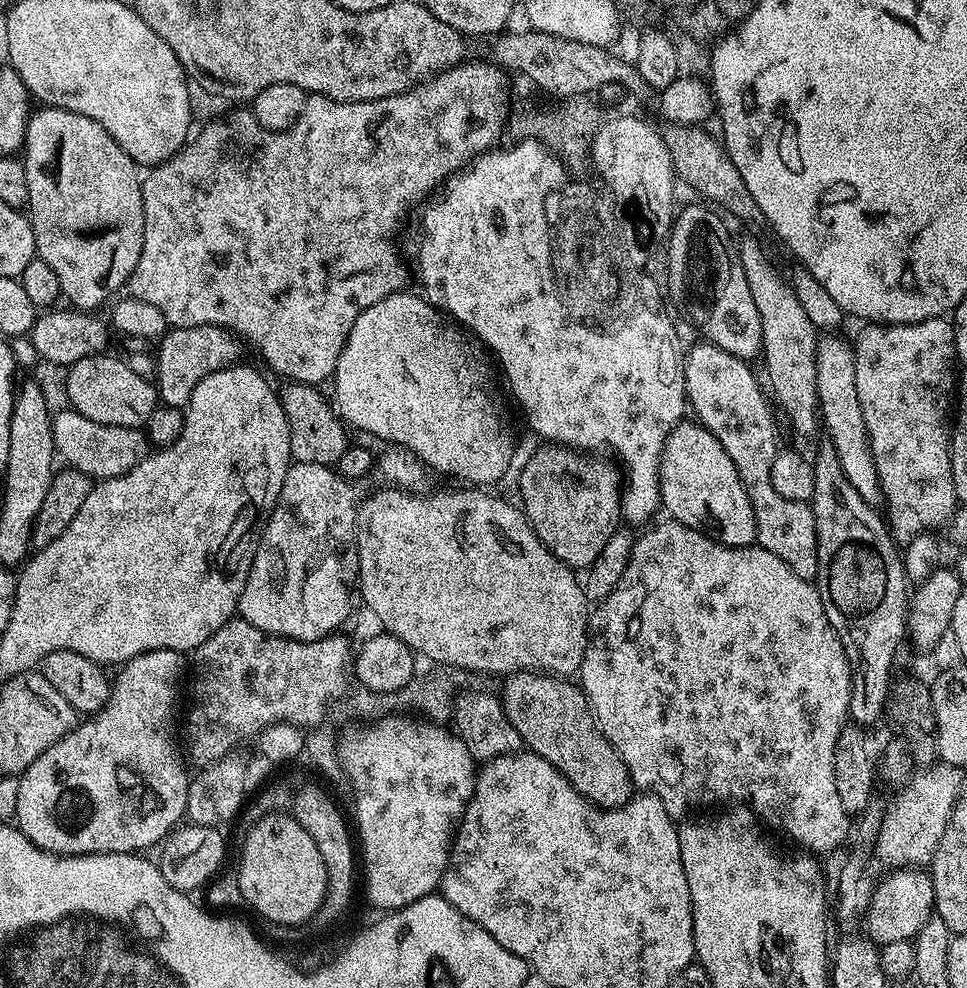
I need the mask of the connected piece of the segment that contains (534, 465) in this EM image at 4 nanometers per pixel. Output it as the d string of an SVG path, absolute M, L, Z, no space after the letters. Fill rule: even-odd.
M540 446L524 464L520 472L520 500L524 517L530 522L534 534L563 562L573 570L587 570L598 558L602 546L621 527L620 498L622 495L622 472L615 463L591 464L587 455L563 446Z

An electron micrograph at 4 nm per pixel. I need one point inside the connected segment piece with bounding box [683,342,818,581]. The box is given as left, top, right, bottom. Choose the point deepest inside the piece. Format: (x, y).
(728, 401)

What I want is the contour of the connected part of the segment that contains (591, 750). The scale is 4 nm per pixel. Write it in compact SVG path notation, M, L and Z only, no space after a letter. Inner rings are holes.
M539 670L513 672L503 677L504 689L498 695L506 710L506 718L518 730L521 741L550 766L554 766L582 794L600 808L621 808L634 795L634 785L626 762L610 746L596 725L592 707L579 683Z

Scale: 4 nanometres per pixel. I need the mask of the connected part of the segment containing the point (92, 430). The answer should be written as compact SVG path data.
M71 410L60 413L57 411L53 415L52 433L57 457L64 460L67 467L77 468L96 482L118 478L134 470L134 466L145 460L150 451L150 441L141 429L106 426Z

